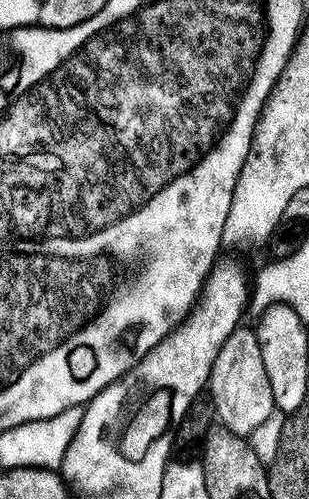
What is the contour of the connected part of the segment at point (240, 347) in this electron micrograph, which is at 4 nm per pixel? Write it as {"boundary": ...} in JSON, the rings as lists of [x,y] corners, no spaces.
{"boundary":[[[239,327],[227,339],[211,373],[208,387],[210,394],[212,393],[216,413],[223,423],[221,426],[236,437],[252,438],[251,436],[260,430],[273,414],[275,415],[277,408],[274,391],[270,384],[270,377],[266,373],[265,359],[262,358],[259,336],[255,330],[250,331],[245,327]]]}

